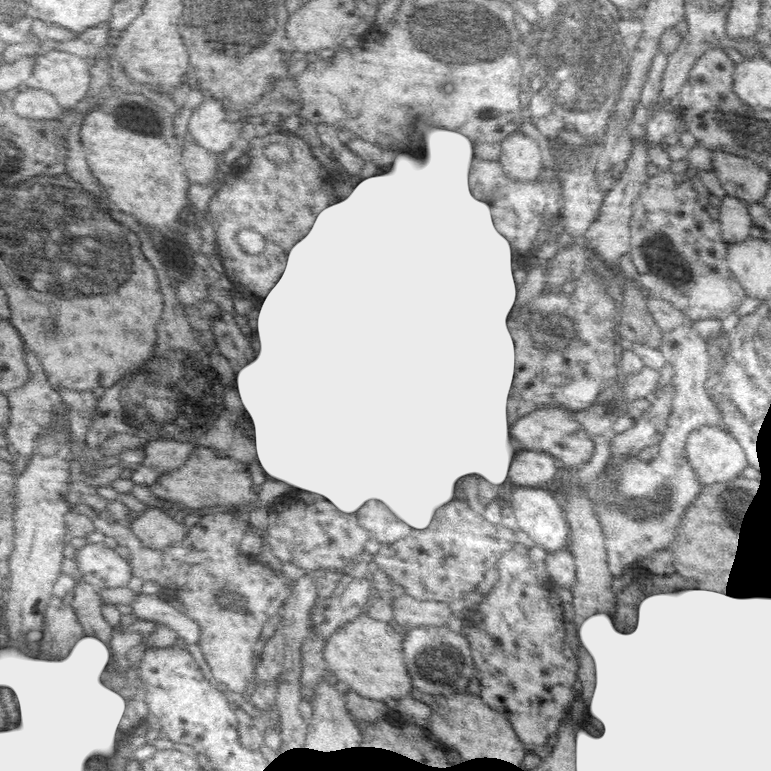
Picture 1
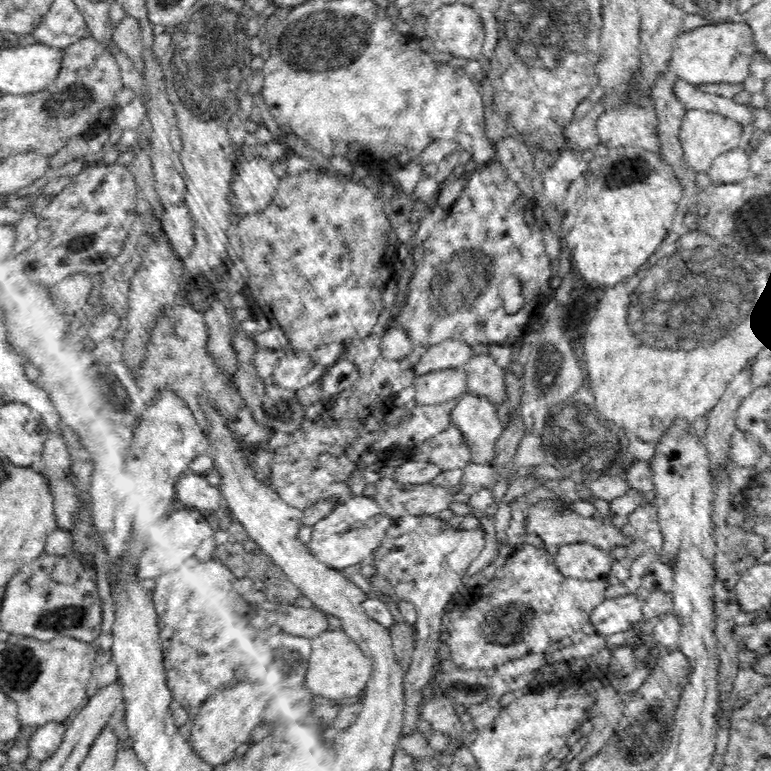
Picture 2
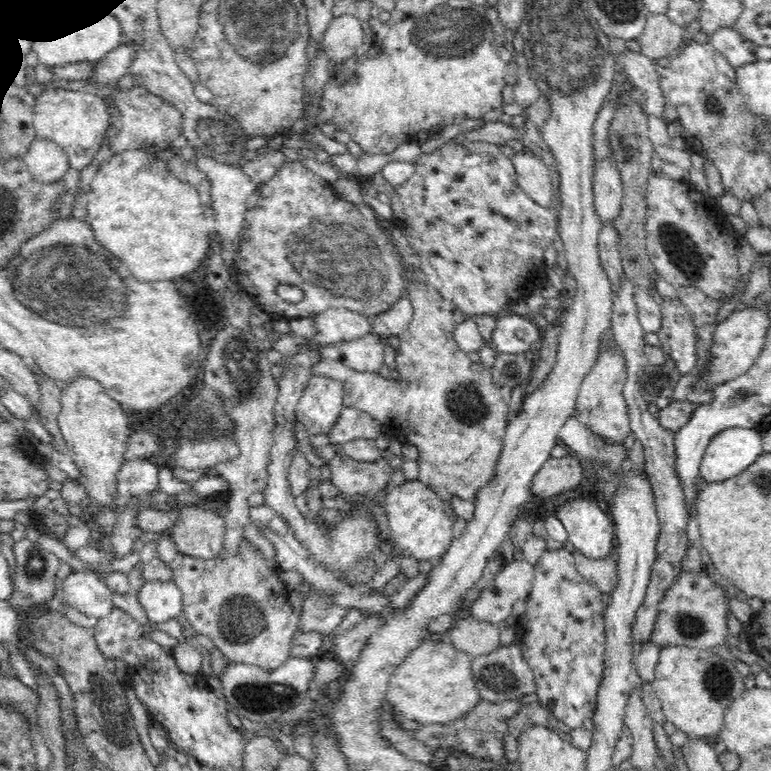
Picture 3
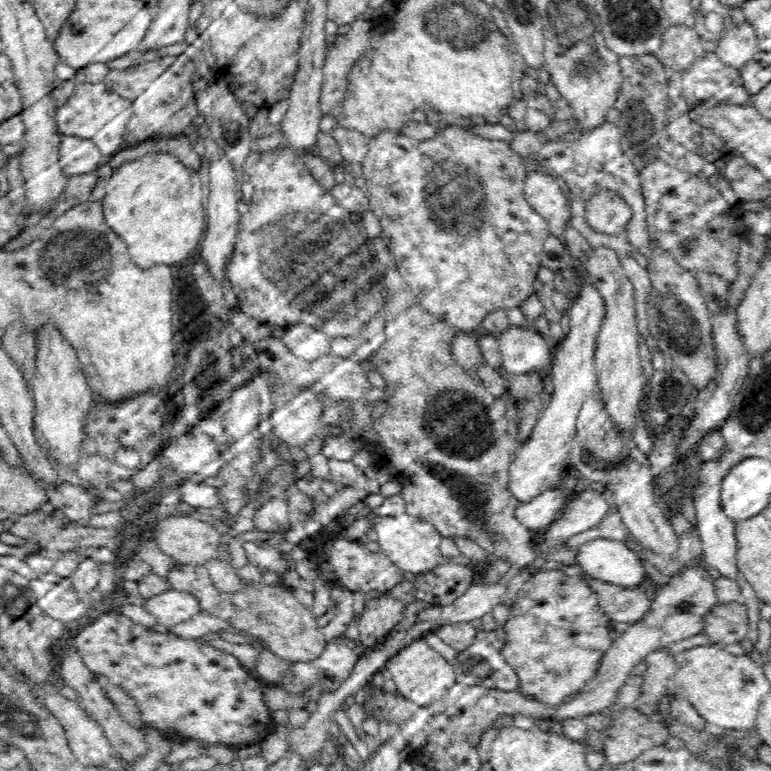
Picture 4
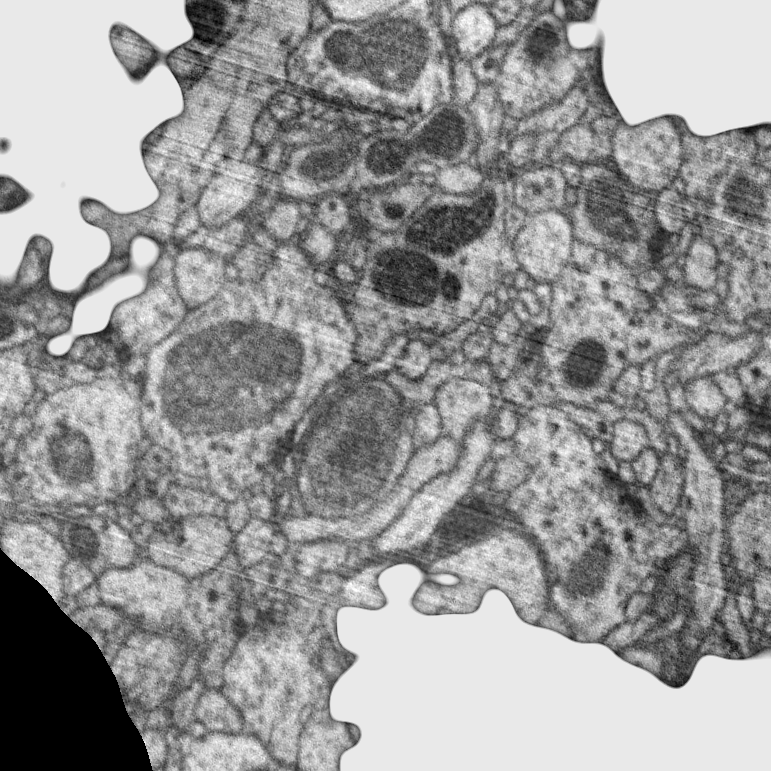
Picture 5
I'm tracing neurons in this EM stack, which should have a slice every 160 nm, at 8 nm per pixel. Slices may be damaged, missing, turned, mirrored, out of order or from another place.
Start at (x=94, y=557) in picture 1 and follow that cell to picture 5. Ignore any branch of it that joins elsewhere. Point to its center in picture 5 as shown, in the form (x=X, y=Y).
(x=706, y=398)

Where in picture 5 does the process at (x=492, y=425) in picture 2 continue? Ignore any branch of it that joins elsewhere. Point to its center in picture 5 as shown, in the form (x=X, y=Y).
(x=461, y=402)

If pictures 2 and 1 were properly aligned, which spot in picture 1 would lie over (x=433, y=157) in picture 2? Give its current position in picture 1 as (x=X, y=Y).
(x=342, y=134)

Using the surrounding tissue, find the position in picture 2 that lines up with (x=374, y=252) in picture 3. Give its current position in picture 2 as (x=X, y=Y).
(x=426, y=283)

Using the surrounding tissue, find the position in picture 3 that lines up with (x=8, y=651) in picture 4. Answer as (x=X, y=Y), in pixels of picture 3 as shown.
(x=16, y=639)

